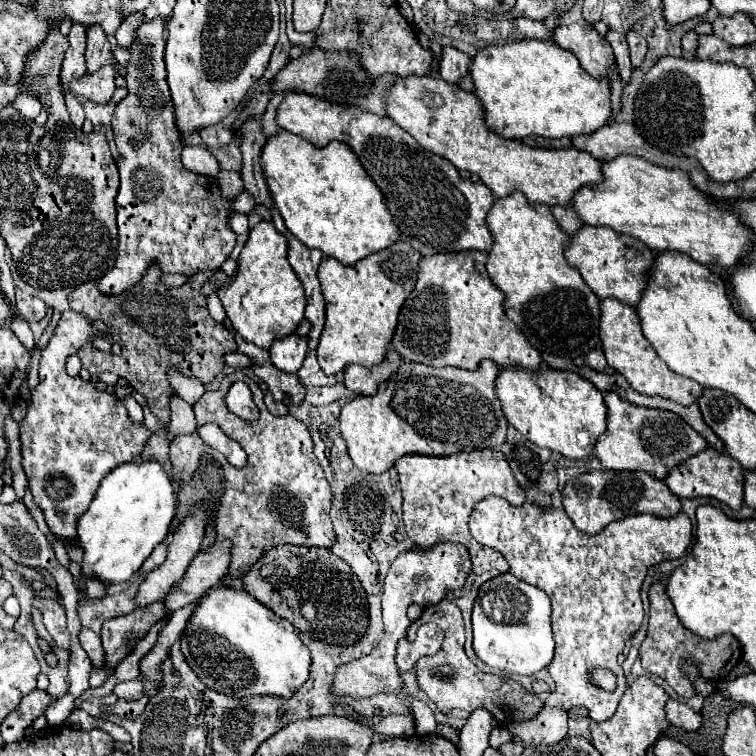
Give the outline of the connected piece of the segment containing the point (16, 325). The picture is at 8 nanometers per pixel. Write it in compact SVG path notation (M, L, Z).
M18 313L14 315L14 323L10 323L10 329L14 331L14 335L20 339L20 343L22 343L28 351L34 349L34 337L32 337L32 331L30 331L28 323L26 323L24 319L20 319Z

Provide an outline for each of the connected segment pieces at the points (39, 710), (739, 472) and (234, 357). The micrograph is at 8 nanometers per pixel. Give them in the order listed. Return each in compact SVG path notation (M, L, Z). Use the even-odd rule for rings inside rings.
M32 691L28 693L20 705L2 721L2 739L6 743L20 741L24 737L24 729L32 725L36 717L40 717L50 703L54 703L56 697L48 695L46 691Z
M706 447L702 453L686 459L680 467L674 467L664 481L676 497L714 497L726 503L730 509L740 509L744 503L744 469L736 459Z
M228 353L228 355L226 355L226 363L232 365L232 367L240 367L240 369L252 367L252 361L250 361L250 359L252 359L252 357L248 357L248 355L244 355L244 353Z

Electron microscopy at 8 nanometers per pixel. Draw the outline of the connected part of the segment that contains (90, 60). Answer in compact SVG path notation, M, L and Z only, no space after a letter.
M88 27L88 47L86 47L86 65L88 73L96 73L104 63L112 63L110 43L102 27Z

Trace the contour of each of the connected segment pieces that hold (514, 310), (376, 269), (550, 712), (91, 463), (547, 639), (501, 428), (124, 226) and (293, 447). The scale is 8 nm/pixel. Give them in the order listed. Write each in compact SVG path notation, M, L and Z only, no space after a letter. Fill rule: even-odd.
M514 191L512 195L498 199L492 205L486 221L494 235L494 247L488 253L486 269L494 285L506 293L506 317L512 319L528 335L530 343L538 351L548 355L576 359L600 347L600 299L586 287L580 273L566 263L564 251L570 245L570 235L562 231L550 207L532 207L530 203L526 203L520 191Z
M400 241L352 267L332 257L322 259L318 279L326 299L326 325L316 353L320 369L326 375L338 375L352 363L362 367L382 363L398 325L400 307L414 289L420 257L418 251L412 251L408 243Z
M544 705L536 719L518 723L516 729L524 745L554 745L568 733L568 713Z
M76 311L62 313L62 319L60 319L50 343L42 349L40 369L38 369L40 383L32 391L26 415L20 421L22 467L28 477L28 489L32 493L34 503L42 509L50 531L60 541L76 539L76 523L78 523L80 515L88 509L90 501L94 499L94 495L100 487L100 481L114 467L134 461L142 453L144 443L150 437L150 431L144 425L138 425L128 417L126 407L120 403L120 399L114 393L108 393L106 389L98 391L94 383L86 383L80 377L66 375L66 369L64 369L66 359L70 355L74 355L78 351L78 347L82 347L88 339L94 339L94 337L108 337L108 335L106 333L98 335L96 329L90 325L90 321L84 319L84 315L80 315Z
M512 573L498 575L480 587L474 603L472 627L474 651L488 667L518 675L534 675L552 661L554 637L550 629L550 599L542 589L516 579Z
M492 359L480 363L478 369L466 371L456 367L428 367L418 363L402 363L396 375L384 381L378 387L376 395L360 395L348 401L340 411L340 431L348 445L348 455L352 457L354 465L366 473L384 473L394 467L394 461L408 455L452 455L458 451L476 451L476 449L490 449L502 445L506 441L508 421L502 413L500 399L494 393L494 379L500 371L500 365Z
M164 19L144 21L140 25L136 43L132 43L132 59L128 61L128 95L118 103L112 119L112 129L118 145L118 171L120 171L120 189L116 195L118 211L118 255L114 267L98 279L98 289L104 295L120 295L124 289L136 285L152 261L160 263L164 273L182 273L194 275L208 269L220 269L222 263L230 257L236 245L236 233L230 229L230 213L250 213L254 211L254 197L248 191L242 191L234 199L224 199L214 177L196 175L182 165L180 153L184 149L182 135L176 127L174 103L170 99L170 89L166 83L166 65L164 65Z
M234 371L232 383L234 381L244 381L254 397L254 403L260 409L260 419L250 425L242 419L238 419L234 413L226 409L224 395L232 383L226 385L226 377L222 379L220 387L216 391L206 391L196 403L194 403L194 415L198 425L206 423L218 423L220 429L234 441L242 445L242 449L248 455L248 461L244 469L232 467L226 457L206 443L202 443L198 433L190 435L178 435L170 443L170 463L172 463L172 479L178 485L186 485L178 491L180 505L178 507L196 507L196 503L202 499L206 493L208 485L224 485L226 487L220 491L220 505L218 505L218 531L216 531L216 541L228 539L232 543L230 547L230 567L228 575L218 583L222 587L236 587L238 581L242 579L244 573L268 551L270 547L282 545L282 543L292 543L292 545L306 545L306 547L332 547L336 541L332 521L330 521L330 507L332 507L332 491L330 485L324 477L324 471L318 463L318 459L312 453L312 437L308 427L294 419L292 415L286 417L276 417L272 415L262 397L264 393L260 391L258 383L244 375L242 371ZM208 453L212 459L216 459L220 471L216 471L216 463L202 459L200 457Z

